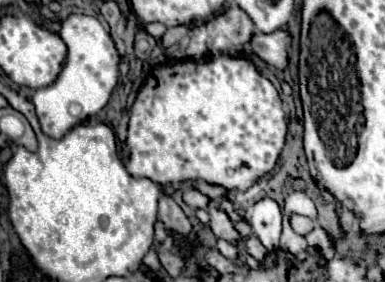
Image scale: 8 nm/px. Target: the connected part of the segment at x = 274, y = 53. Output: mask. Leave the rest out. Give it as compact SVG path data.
M254 29L252 39L246 43L242 53L246 57L256 55L270 67L284 71L290 61L290 47L292 47L292 35L288 29L276 29L274 33L258 33Z

